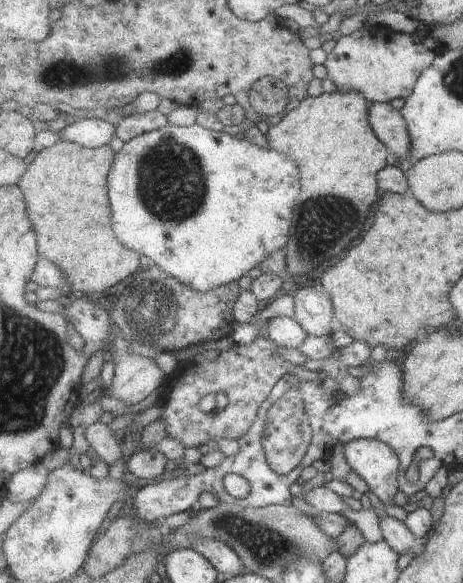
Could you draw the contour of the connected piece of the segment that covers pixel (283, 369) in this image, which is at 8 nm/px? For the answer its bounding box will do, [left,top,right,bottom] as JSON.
[160,336,324,449]

